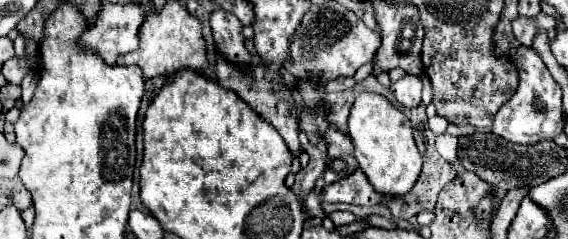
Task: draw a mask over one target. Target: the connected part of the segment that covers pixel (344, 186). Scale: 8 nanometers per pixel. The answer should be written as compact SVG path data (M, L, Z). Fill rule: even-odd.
M355 170L347 178L341 178L339 182L327 184L321 192L321 198L325 202L345 202L345 204L357 204L357 206L375 206L383 202L383 194L375 192L375 188L369 184L367 176L361 170Z

